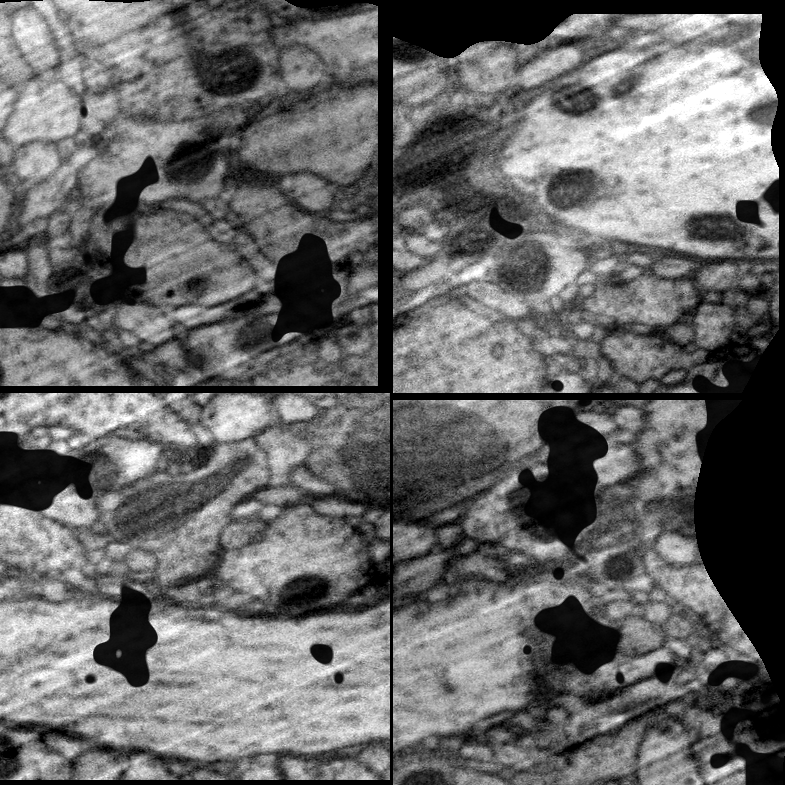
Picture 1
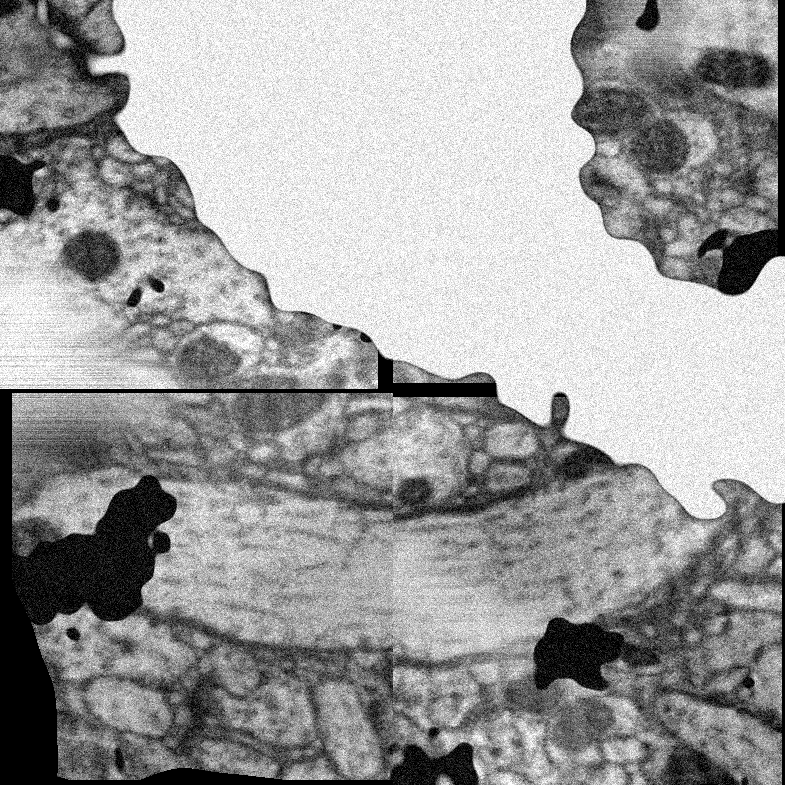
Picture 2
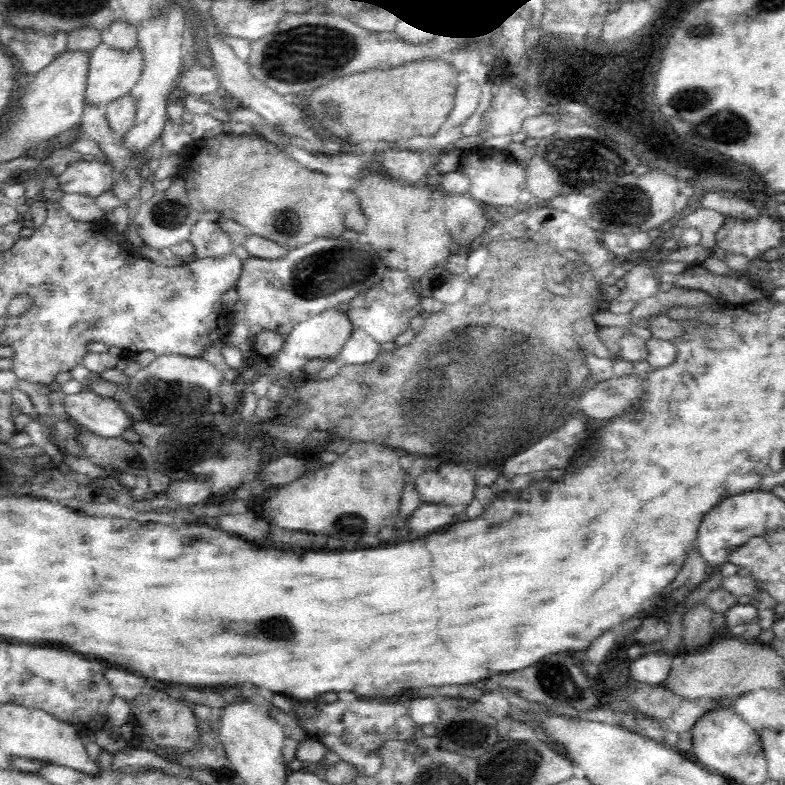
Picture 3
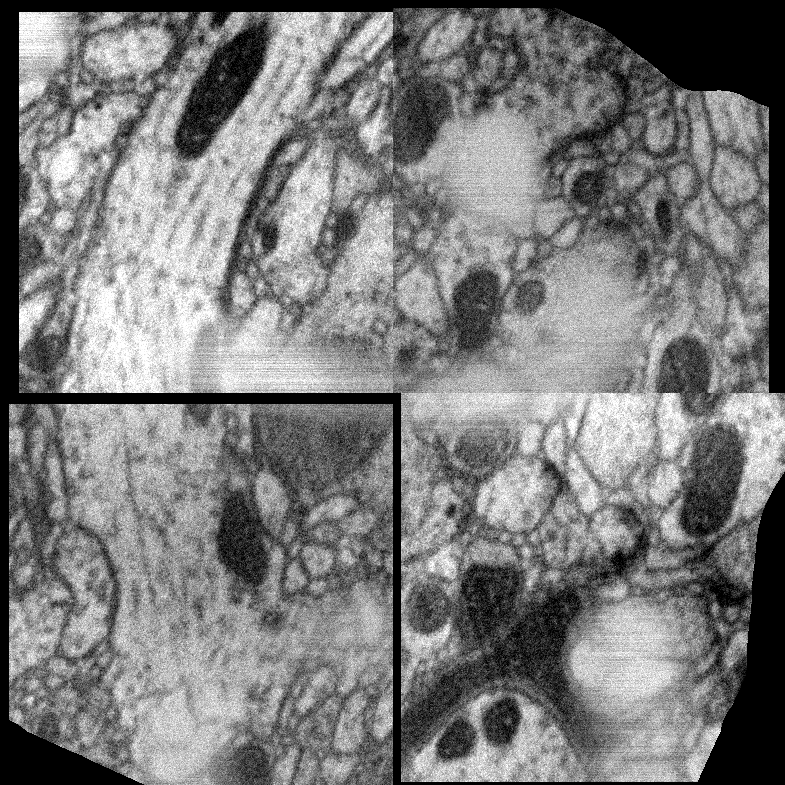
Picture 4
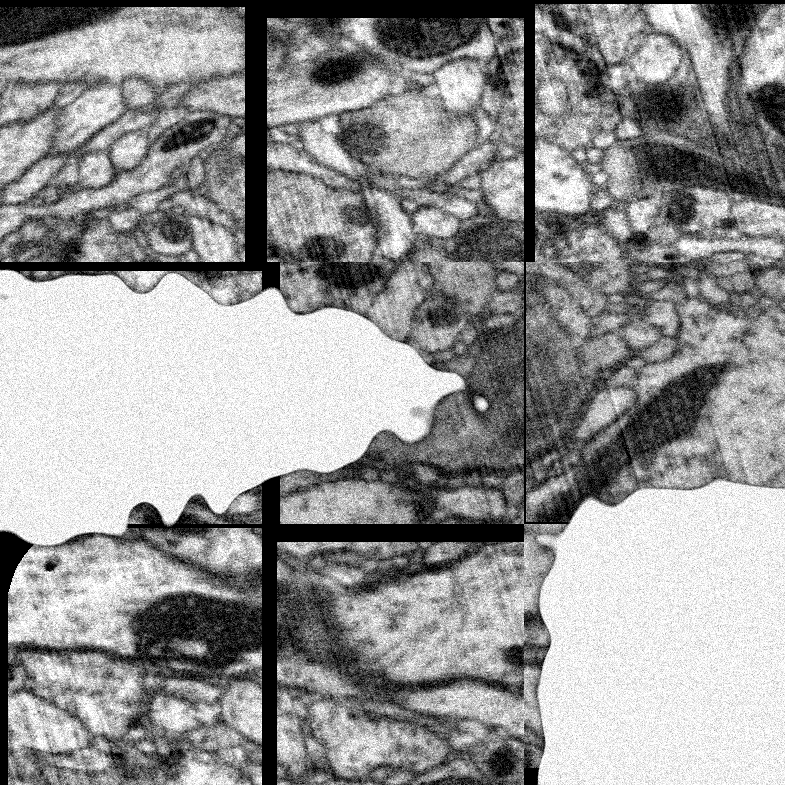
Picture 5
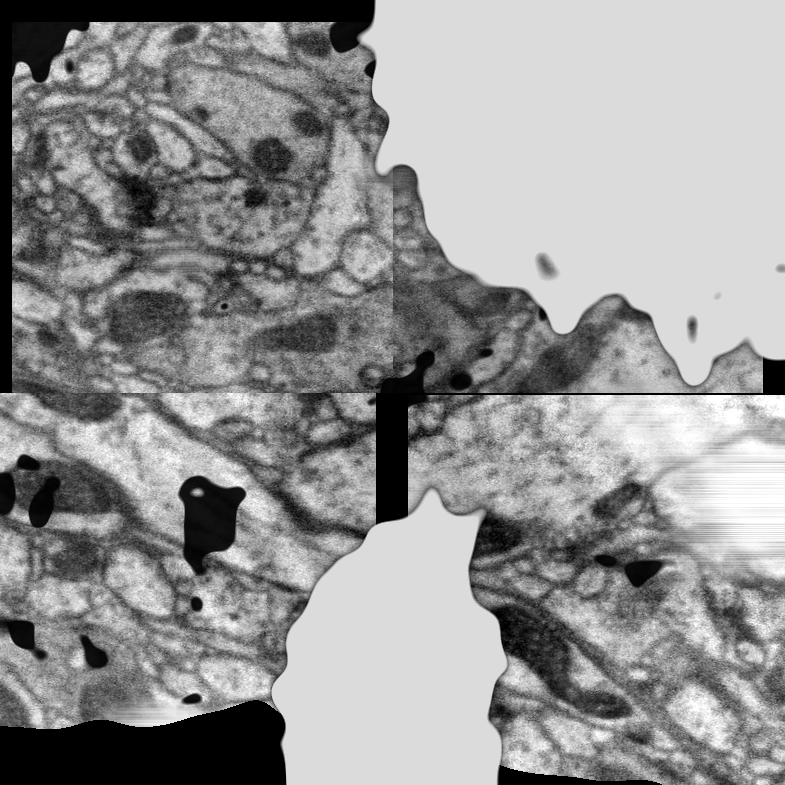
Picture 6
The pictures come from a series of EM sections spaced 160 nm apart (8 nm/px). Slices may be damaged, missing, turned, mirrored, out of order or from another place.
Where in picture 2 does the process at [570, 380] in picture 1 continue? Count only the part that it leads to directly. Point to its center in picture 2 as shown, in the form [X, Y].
[689, 242]

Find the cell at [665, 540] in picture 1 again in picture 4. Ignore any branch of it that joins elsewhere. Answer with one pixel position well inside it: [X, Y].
[79, 561]

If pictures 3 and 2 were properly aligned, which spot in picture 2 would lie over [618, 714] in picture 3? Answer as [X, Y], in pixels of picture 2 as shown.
[681, 672]

